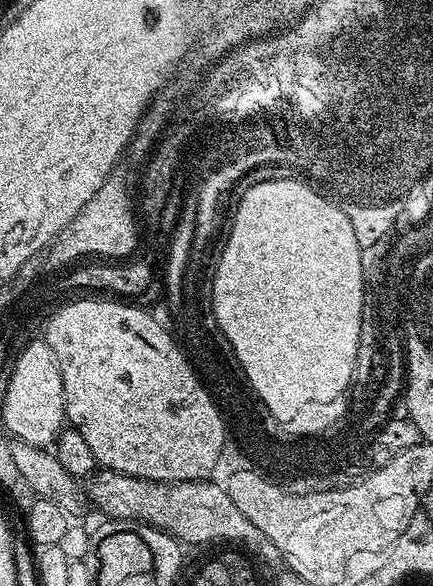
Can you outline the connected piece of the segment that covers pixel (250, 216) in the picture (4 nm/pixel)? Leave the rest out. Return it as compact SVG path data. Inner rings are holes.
M263 179L260 183L253 184L240 197L239 204L235 207L235 220L231 223L231 231L226 232L227 244L225 253L221 253L221 265L217 265L217 277L211 283L217 325L221 325L229 345L233 345L237 361L241 361L245 369L247 382L275 418L278 415L291 415L291 411L295 411L295 407L303 407L307 399L327 399L327 395L335 395L339 387L344 387L347 376L351 374L352 359L358 353L363 325L364 283L361 253L358 251L353 225L349 223L349 217L342 212L335 199L316 189L310 182L299 179Z

